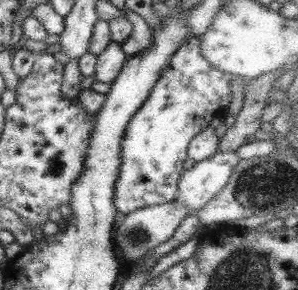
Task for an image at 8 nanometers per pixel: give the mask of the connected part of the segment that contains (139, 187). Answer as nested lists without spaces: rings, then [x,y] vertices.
[[[185,35],[164,68],[147,98],[129,118],[121,138],[121,164],[112,202],[119,214],[173,201],[191,138],[208,128],[213,118],[222,119],[225,110],[231,111],[238,100],[238,87],[233,83],[236,77],[216,70],[203,58],[195,35]]]

